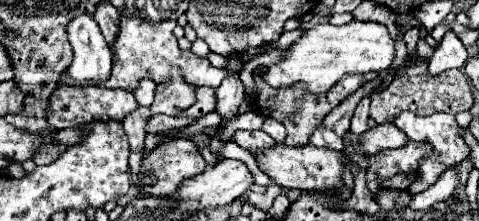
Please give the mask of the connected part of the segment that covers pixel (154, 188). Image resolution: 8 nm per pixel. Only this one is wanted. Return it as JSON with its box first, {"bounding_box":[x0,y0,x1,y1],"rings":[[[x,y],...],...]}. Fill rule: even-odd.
{"bounding_box":[140,138,206,196],"rings":[[[174,138],[158,148],[154,148],[144,160],[142,160],[142,170],[140,170],[140,188],[142,192],[150,196],[174,196],[174,192],[180,188],[180,184],[188,178],[194,178],[206,170],[206,162],[202,154],[198,152],[196,144],[192,140],[184,138]]]}

